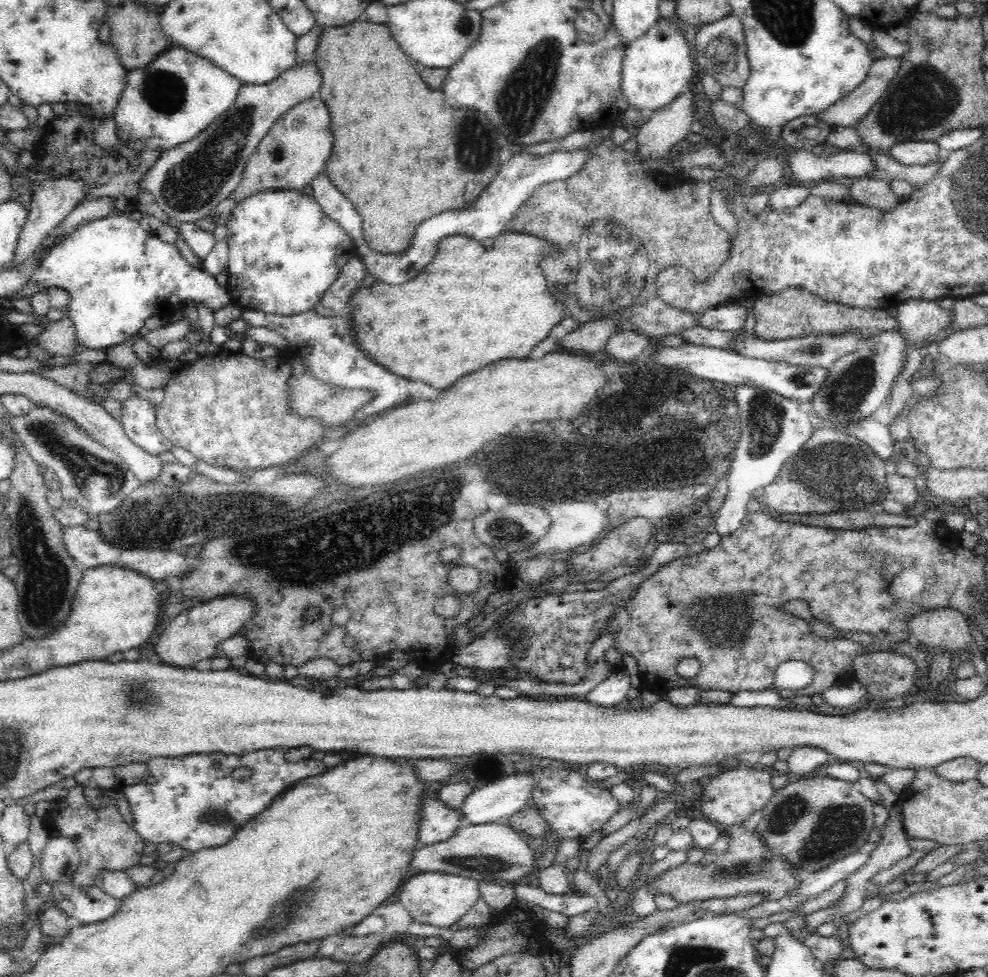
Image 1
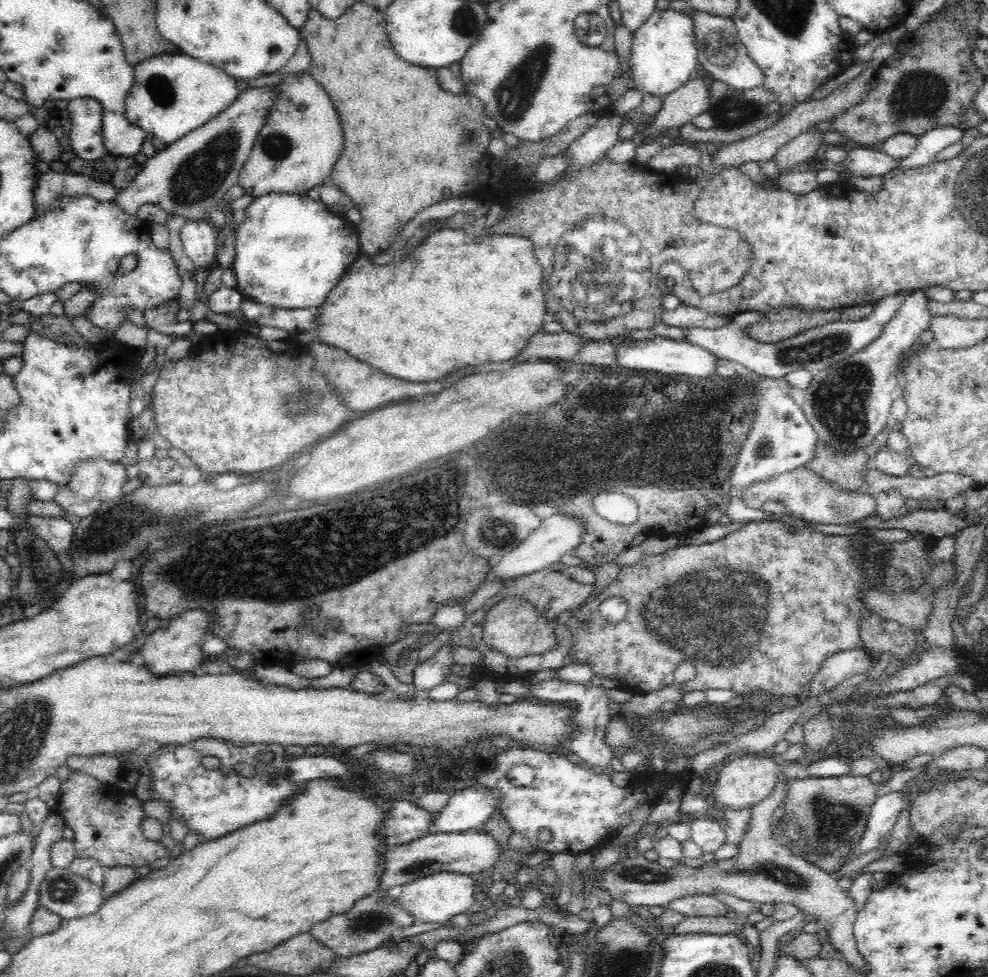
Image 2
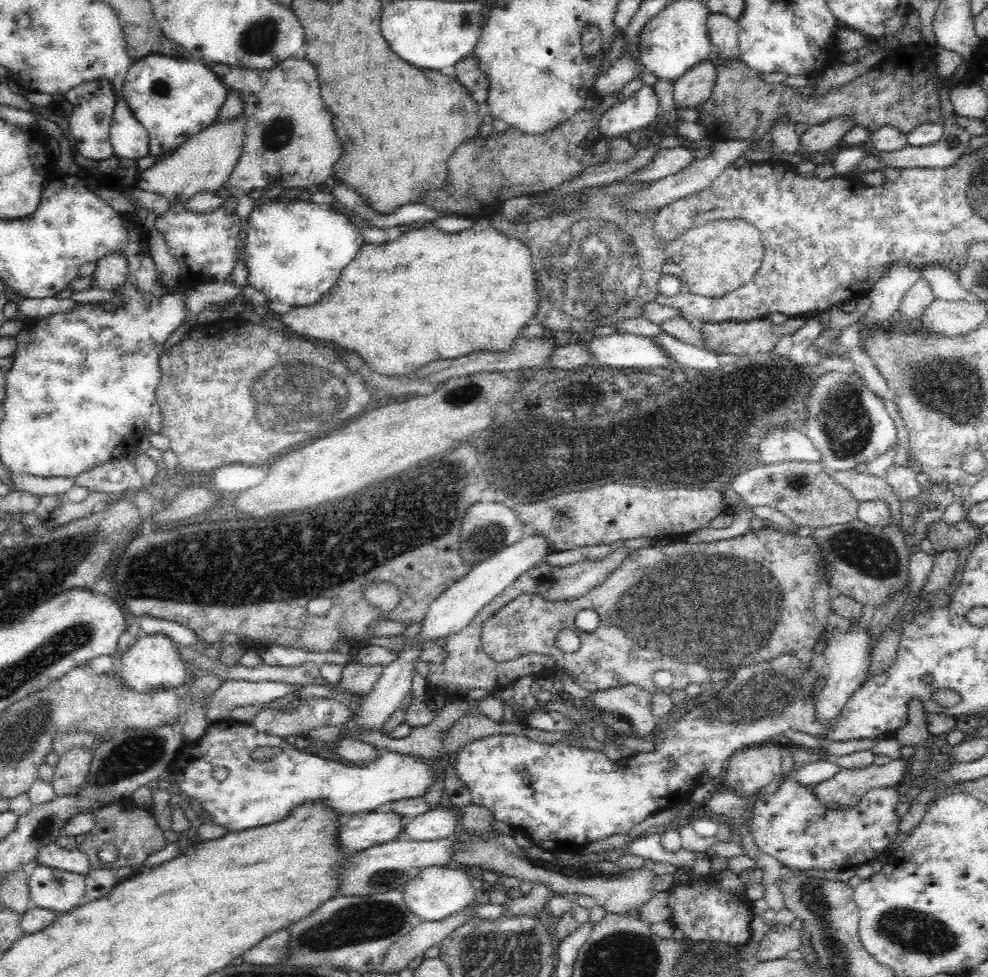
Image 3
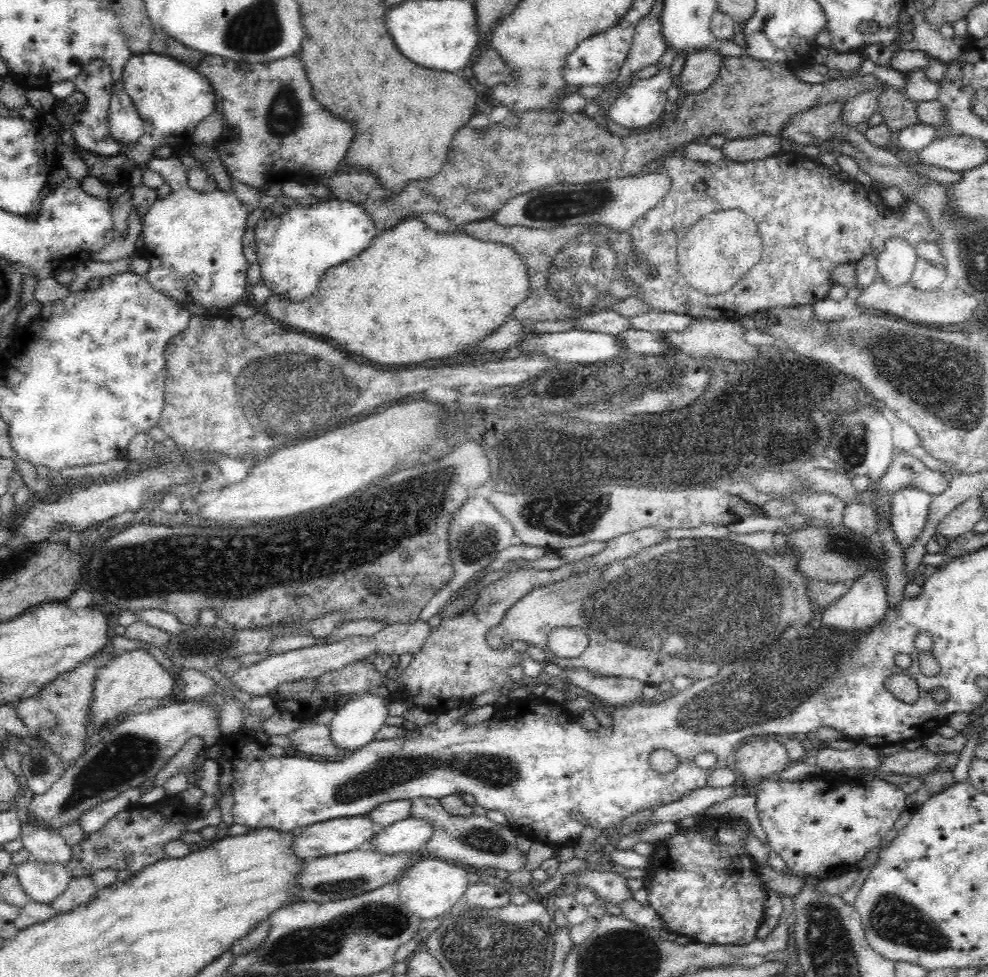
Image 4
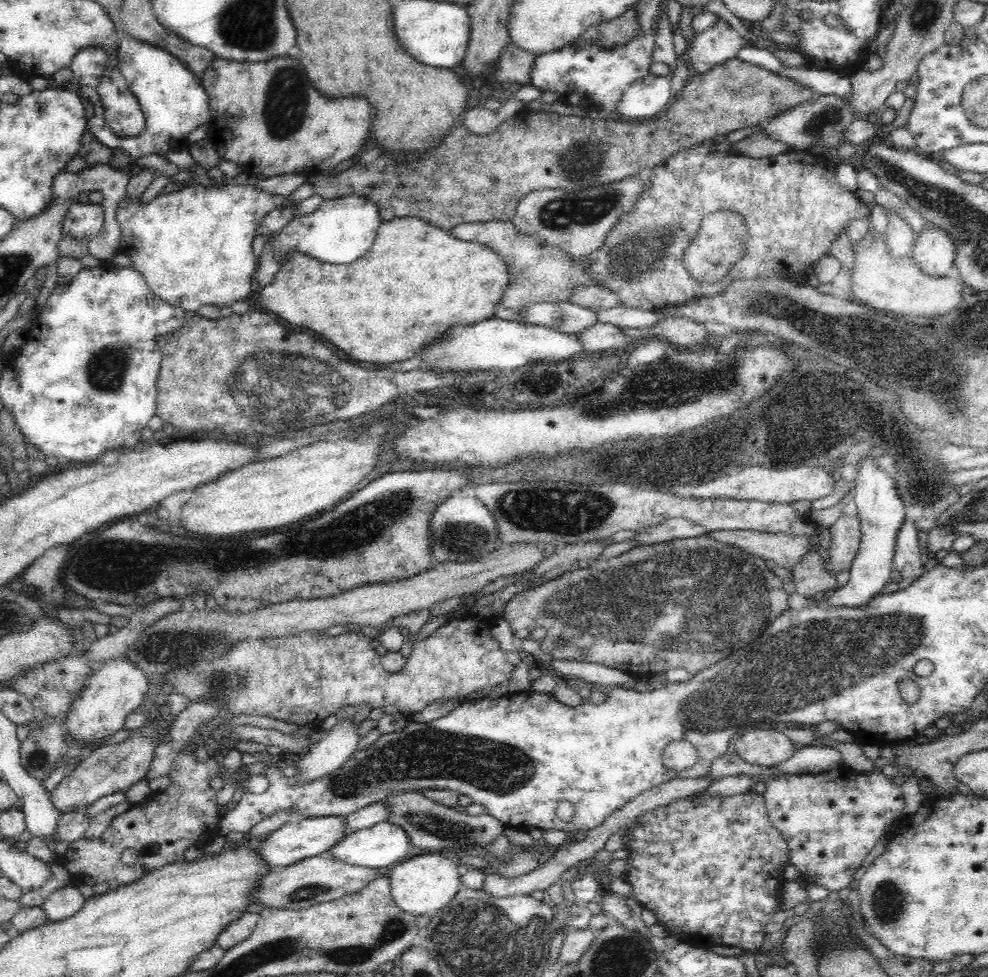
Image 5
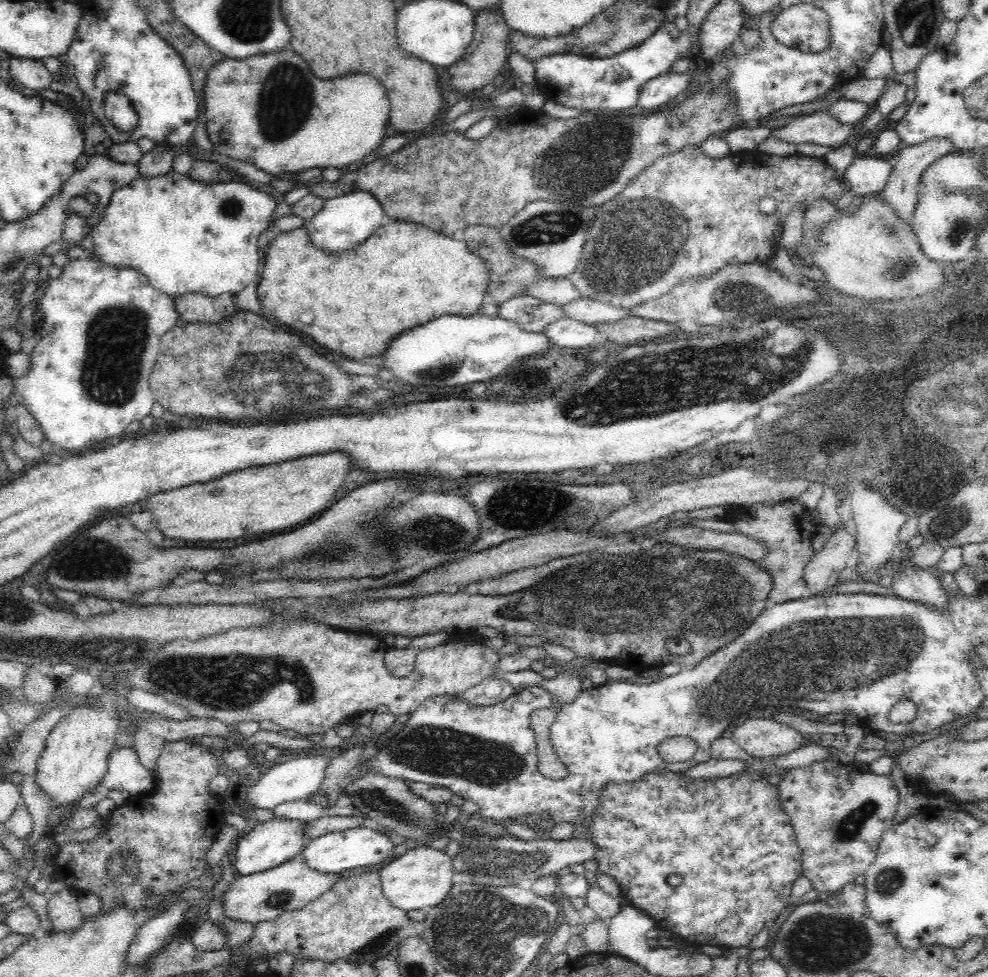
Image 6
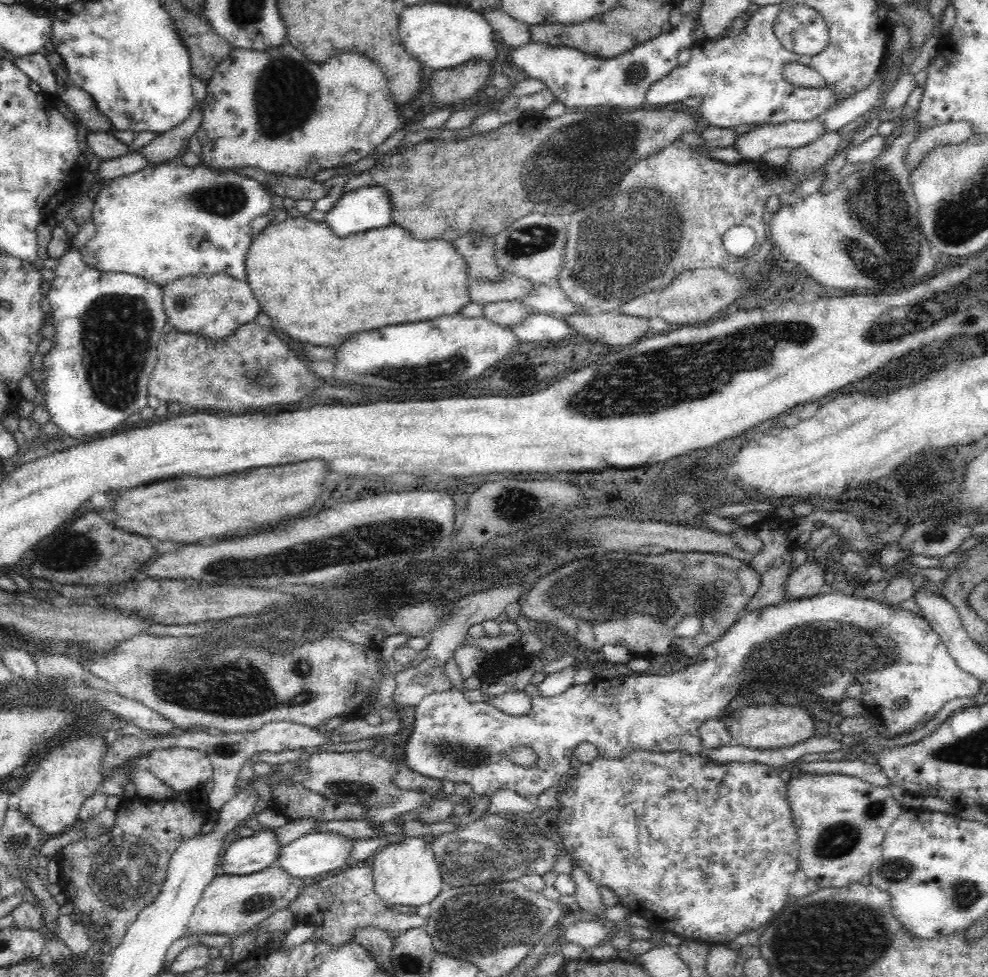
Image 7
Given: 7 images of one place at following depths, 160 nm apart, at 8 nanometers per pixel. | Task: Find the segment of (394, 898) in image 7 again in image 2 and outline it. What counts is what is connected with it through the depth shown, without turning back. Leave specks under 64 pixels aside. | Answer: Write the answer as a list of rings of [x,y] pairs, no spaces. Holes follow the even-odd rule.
[[[437,872],[402,885],[402,891],[397,901],[402,909],[414,917],[416,923],[430,922],[444,926],[452,916],[462,914],[462,912],[470,913],[475,909],[474,885],[474,876]]]

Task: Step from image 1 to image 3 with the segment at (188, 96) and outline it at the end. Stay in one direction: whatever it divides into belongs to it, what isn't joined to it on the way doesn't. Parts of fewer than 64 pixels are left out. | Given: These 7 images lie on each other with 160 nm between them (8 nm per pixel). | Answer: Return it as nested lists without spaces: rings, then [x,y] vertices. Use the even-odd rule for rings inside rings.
[[[152,54],[131,63],[122,95],[134,118],[149,134],[148,155],[156,158],[179,147],[192,134],[208,128],[228,93],[210,65]]]

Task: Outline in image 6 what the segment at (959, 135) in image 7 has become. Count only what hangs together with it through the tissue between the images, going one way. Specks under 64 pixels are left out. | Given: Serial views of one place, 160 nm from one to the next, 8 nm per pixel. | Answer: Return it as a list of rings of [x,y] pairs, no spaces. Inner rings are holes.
[[[932,139],[924,141],[922,144],[902,146],[898,151],[898,155],[892,159],[893,169],[887,180],[887,185],[878,194],[878,197],[894,209],[898,219],[902,219],[905,224],[910,225],[913,221],[913,212],[917,207],[919,182],[924,171],[929,167],[929,163],[942,158],[942,156],[947,155],[953,149],[952,143],[948,139]]]

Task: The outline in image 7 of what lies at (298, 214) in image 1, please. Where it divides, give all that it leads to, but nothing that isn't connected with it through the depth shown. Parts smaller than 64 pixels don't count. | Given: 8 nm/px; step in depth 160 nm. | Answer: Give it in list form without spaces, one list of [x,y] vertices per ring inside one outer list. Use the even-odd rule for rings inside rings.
[[[380,186],[362,187],[342,194],[322,220],[339,238],[382,229],[392,222],[388,192]]]

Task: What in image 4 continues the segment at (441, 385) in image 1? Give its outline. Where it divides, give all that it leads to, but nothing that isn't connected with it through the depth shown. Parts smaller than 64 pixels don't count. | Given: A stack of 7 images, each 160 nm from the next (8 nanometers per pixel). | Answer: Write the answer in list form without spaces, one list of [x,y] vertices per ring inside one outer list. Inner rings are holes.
[[[408,219],[402,221],[393,230],[386,231],[382,236],[374,238],[368,248],[365,248],[350,261],[344,262],[338,266],[329,268],[320,279],[317,289],[310,298],[306,298],[304,302],[289,302],[280,296],[274,296],[266,302],[266,312],[270,318],[276,318],[292,328],[296,328],[300,333],[317,333],[322,336],[328,336],[333,341],[333,346],[340,348],[346,354],[356,353],[364,356],[366,360],[372,360],[378,364],[399,364],[412,366],[414,363],[430,361],[436,359],[448,359],[463,357],[470,353],[470,350],[478,345],[487,336],[494,334],[495,330],[503,325],[507,318],[514,318],[513,310],[520,304],[526,302],[530,298],[530,285],[528,276],[528,267],[524,263],[524,259],[516,253],[516,250],[510,245],[500,242],[482,241],[476,239],[464,230],[454,233],[438,233],[430,230],[426,224],[416,219]]]

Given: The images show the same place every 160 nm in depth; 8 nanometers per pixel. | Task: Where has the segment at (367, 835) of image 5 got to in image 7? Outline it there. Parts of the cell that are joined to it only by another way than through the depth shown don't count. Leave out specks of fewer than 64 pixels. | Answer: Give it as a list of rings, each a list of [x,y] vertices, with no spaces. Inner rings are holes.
[[[314,831],[313,833],[301,836],[293,843],[284,845],[276,864],[282,865],[294,878],[308,878],[308,876],[318,876],[321,874],[331,873],[340,868],[346,868],[348,860],[352,858],[352,845],[354,838],[342,836],[337,832],[320,832]]]

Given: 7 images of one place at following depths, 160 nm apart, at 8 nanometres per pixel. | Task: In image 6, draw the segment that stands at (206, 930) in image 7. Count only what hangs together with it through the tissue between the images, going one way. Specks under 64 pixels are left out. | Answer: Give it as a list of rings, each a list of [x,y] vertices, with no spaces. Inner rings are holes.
[[[296,856],[292,860],[261,873],[235,877],[224,896],[224,914],[238,922],[256,924],[258,920],[272,920],[283,912],[300,910],[321,894],[328,892],[340,879],[340,873],[320,872],[308,866],[306,858]]]

